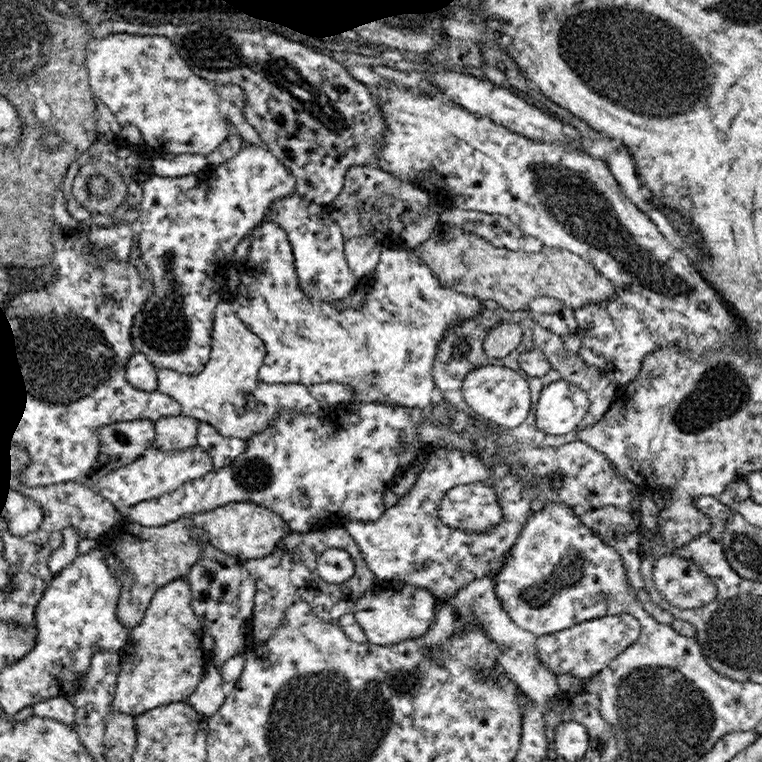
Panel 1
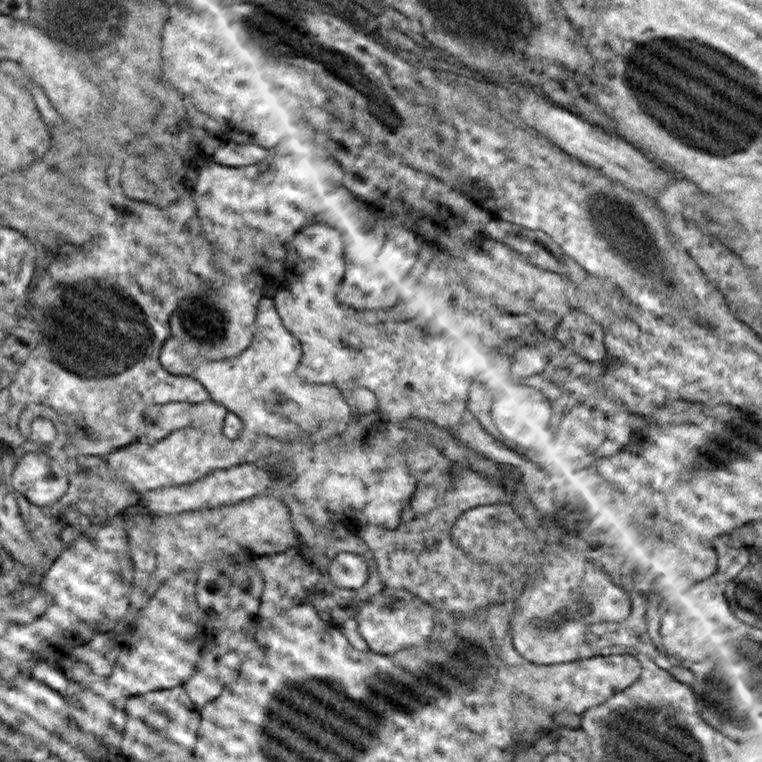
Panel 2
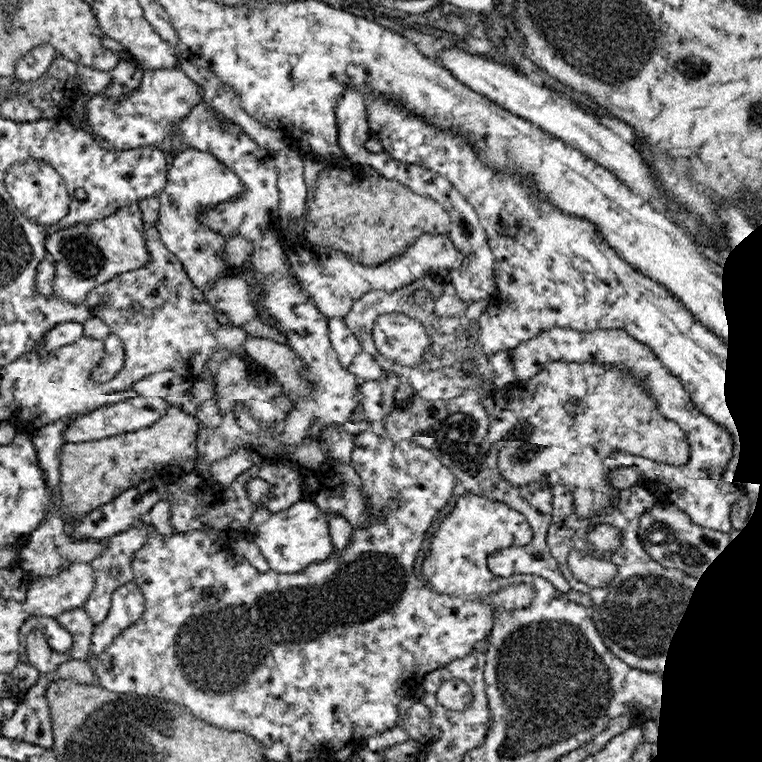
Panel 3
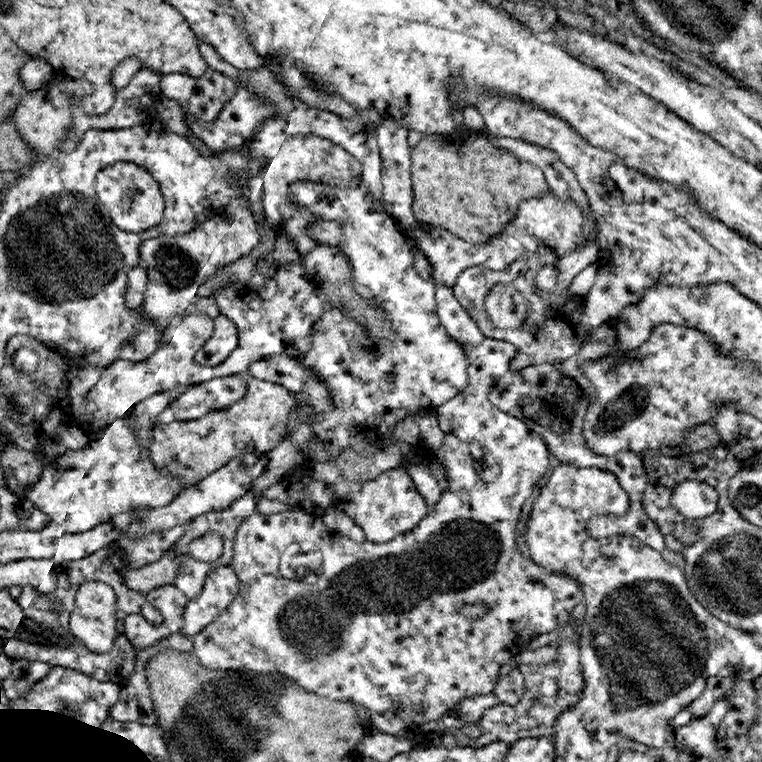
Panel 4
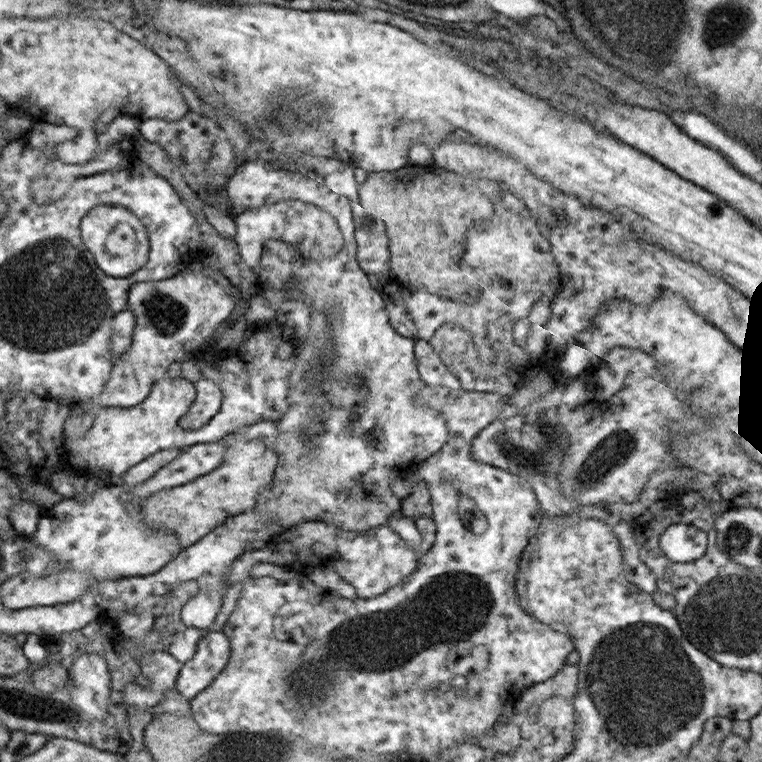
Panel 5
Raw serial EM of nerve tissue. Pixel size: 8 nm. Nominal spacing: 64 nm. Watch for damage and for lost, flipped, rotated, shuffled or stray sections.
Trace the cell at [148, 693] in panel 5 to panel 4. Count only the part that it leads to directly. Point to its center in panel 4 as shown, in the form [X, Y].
[171, 603]

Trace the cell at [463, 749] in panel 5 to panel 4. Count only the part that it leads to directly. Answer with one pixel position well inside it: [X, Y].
[470, 709]

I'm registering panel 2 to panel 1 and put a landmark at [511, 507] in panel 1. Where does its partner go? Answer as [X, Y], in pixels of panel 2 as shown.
[528, 534]

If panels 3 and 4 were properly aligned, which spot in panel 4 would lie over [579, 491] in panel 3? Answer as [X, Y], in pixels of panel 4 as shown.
[670, 452]

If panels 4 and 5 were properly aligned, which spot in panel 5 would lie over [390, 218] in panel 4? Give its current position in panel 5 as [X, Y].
[366, 275]

